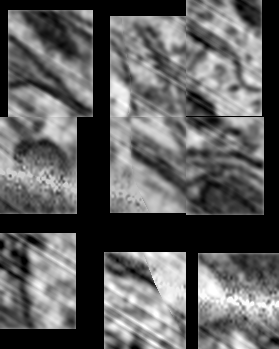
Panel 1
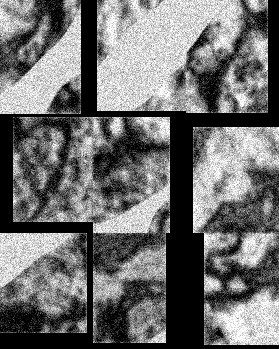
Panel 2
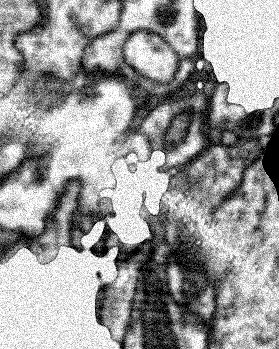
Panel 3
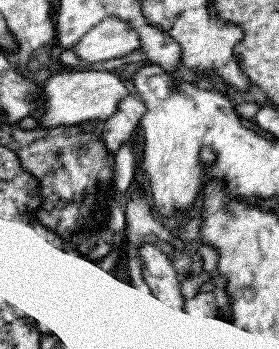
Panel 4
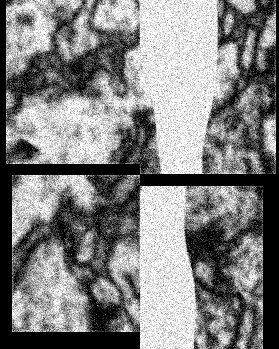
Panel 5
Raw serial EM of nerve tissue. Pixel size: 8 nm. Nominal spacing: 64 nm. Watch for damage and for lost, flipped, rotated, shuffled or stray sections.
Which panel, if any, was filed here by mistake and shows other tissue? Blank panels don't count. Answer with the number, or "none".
1

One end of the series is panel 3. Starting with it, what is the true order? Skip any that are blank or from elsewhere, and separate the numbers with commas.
3, 4, 5, 2

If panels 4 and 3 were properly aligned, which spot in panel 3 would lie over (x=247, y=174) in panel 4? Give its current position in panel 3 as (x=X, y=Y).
(x=31, y=217)

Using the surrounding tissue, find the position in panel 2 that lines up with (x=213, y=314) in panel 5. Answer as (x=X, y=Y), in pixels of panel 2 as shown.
(x=31, y=139)

